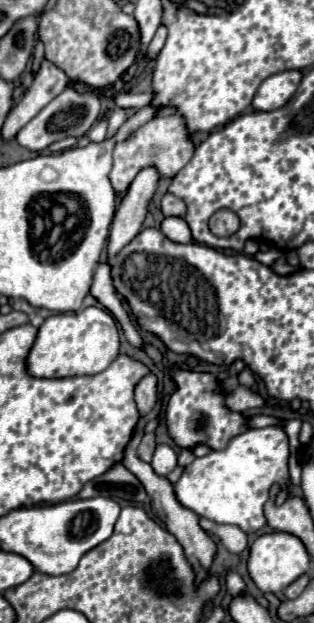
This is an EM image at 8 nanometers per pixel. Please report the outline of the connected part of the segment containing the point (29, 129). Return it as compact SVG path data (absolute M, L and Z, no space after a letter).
M70 79L68 87L58 95L54 97L30 123L26 123L16 139L22 147L30 149L30 151L44 151L46 147L50 147L54 141L60 141L60 139L66 139L66 137L82 137L88 133L88 129L96 123L102 107L100 107L100 95L98 91L76 91L74 85L78 83L78 79Z

